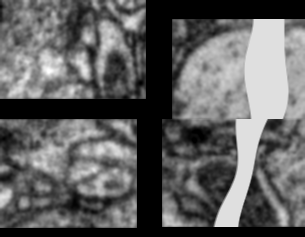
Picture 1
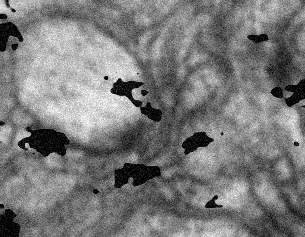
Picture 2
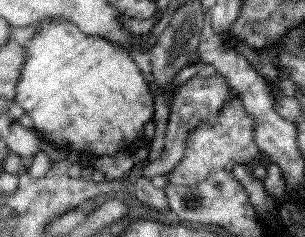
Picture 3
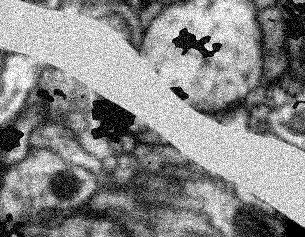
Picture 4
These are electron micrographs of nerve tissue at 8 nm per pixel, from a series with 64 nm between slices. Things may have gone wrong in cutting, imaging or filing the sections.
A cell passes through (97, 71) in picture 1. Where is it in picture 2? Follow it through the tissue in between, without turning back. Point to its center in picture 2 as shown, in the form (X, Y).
(168, 53)

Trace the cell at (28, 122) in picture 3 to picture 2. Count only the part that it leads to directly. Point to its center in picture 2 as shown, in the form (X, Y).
(22, 119)

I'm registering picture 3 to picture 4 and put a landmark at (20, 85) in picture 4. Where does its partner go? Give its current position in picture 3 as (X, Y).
(252, 111)

